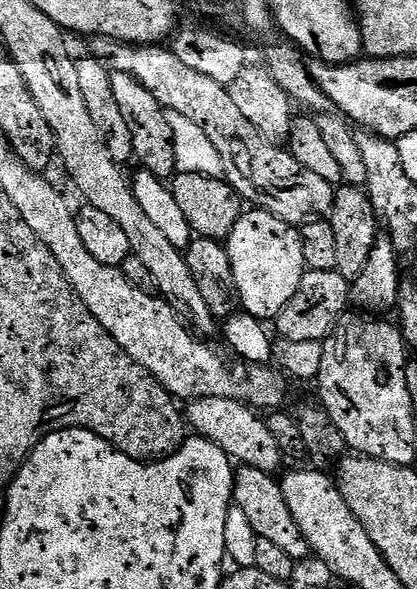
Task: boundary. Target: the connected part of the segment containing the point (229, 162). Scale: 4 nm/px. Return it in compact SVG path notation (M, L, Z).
M91 37L89 42L89 57L94 58L100 64L104 64L109 71L116 70L128 73L146 88L165 110L180 112L180 116L184 116L187 120L192 120L192 124L204 128L204 132L212 140L212 144L216 144L216 152L220 152L220 160L224 160L222 178L241 196L243 203L260 210L266 210L272 216L284 220L289 226L295 228L301 228L306 222L313 222L329 215L334 203L335 183L315 176L309 168L304 168L304 164L300 164L290 155L289 149L260 136L260 132L256 132L256 128L252 128L252 124L248 124L247 118L243 116L240 108L233 102L227 87L216 84L216 80L212 80L200 72L195 72L192 68L187 68L177 58L176 52L172 48L167 48L162 44L133 46L131 42L95 37Z

